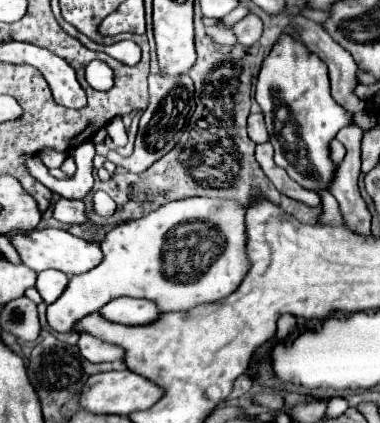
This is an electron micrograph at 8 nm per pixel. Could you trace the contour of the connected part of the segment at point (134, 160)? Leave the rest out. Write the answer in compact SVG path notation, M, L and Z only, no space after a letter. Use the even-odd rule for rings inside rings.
M158 73L158 75L148 77L148 85L150 85L150 103L140 117L134 153L126 159L110 159L116 165L130 169L132 173L140 173L140 171L148 169L154 161L164 157L178 143L182 131L186 129L186 125L194 113L194 85L192 85L190 75L170 77L170 75Z

